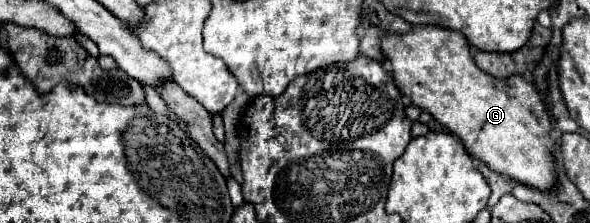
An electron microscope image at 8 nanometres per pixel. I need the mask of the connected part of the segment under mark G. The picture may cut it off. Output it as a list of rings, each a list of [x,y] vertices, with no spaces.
[[[415,26],[405,34],[387,34],[385,38],[381,38],[381,50],[383,56],[391,62],[391,76],[401,94],[409,96],[411,104],[415,104],[423,112],[429,112],[453,136],[457,136],[473,158],[485,162],[491,170],[527,186],[539,190],[551,190],[555,186],[555,164],[551,156],[555,144],[549,138],[549,112],[531,82],[525,82],[521,76],[487,76],[487,72],[481,72],[475,66],[471,46],[465,36],[441,26]]]

